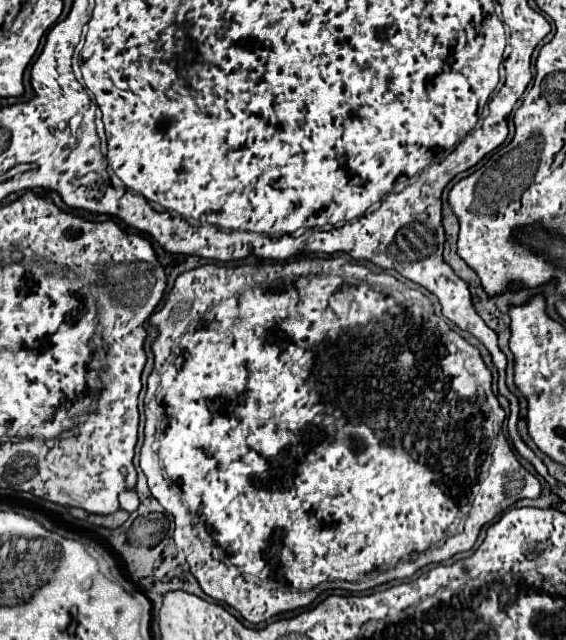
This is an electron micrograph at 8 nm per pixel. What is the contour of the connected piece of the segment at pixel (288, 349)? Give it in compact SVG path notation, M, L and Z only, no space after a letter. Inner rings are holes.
M317 256L239 268L219 268L215 264L207 264L175 278L163 306L151 314L149 324L157 326L159 334L151 344L155 368L149 376L145 394L145 444L141 448L141 470L147 476L151 494L167 512L173 514L175 544L185 552L191 574L197 578L203 592L235 608L247 622L259 624L275 614L299 608L299 594L327 580L361 582L373 578L377 586L395 578L413 576L425 564L443 562L457 552L471 550L481 526L491 522L497 514L509 510L517 500L539 498L539 480L519 464L507 438L501 434L505 412L495 394L491 406L491 372L485 368L479 350L463 336L453 332L443 318L435 316L433 304L427 296L405 286L391 274L373 274L361 264L347 264L343 258ZM159 364L163 364L161 386L155 392Z

